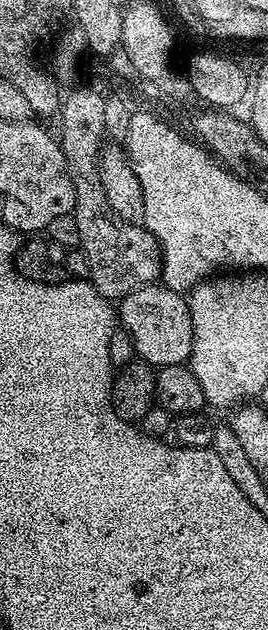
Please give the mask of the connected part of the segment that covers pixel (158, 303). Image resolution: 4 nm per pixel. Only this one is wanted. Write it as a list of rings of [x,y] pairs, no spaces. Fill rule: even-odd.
[[[162,284],[139,285],[139,288],[122,297],[116,312],[121,327],[132,338],[134,351],[141,361],[154,368],[164,365],[178,365],[189,361],[191,354],[192,320],[189,301],[183,293],[178,293]]]

